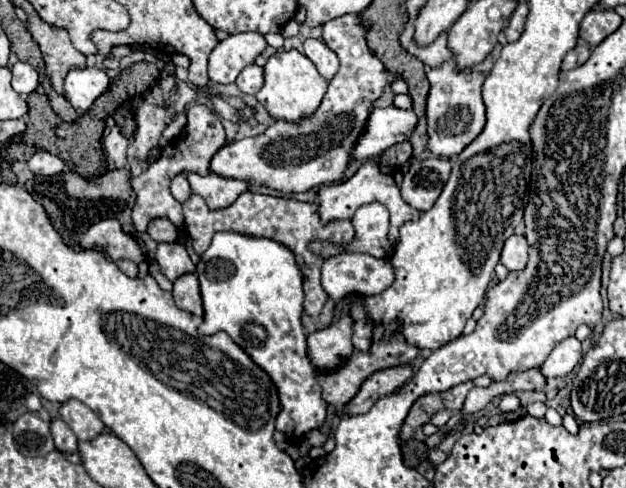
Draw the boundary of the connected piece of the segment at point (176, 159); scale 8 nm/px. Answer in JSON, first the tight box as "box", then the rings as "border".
{"box":[131,106,227,232],"border":[[[191,106],[187,110],[187,132],[185,138],[177,136],[171,144],[167,144],[161,152],[161,156],[149,164],[149,168],[139,174],[137,178],[131,180],[133,190],[137,194],[137,202],[133,206],[133,224],[137,232],[145,232],[147,224],[153,218],[167,218],[171,220],[177,228],[183,226],[183,212],[181,212],[181,204],[173,198],[173,196],[165,196],[165,192],[169,192],[169,182],[173,176],[181,174],[181,172],[197,172],[197,174],[209,174],[209,158],[213,158],[213,154],[227,142],[225,138],[225,130],[221,126],[219,116],[215,116],[209,108],[205,106]]]}

